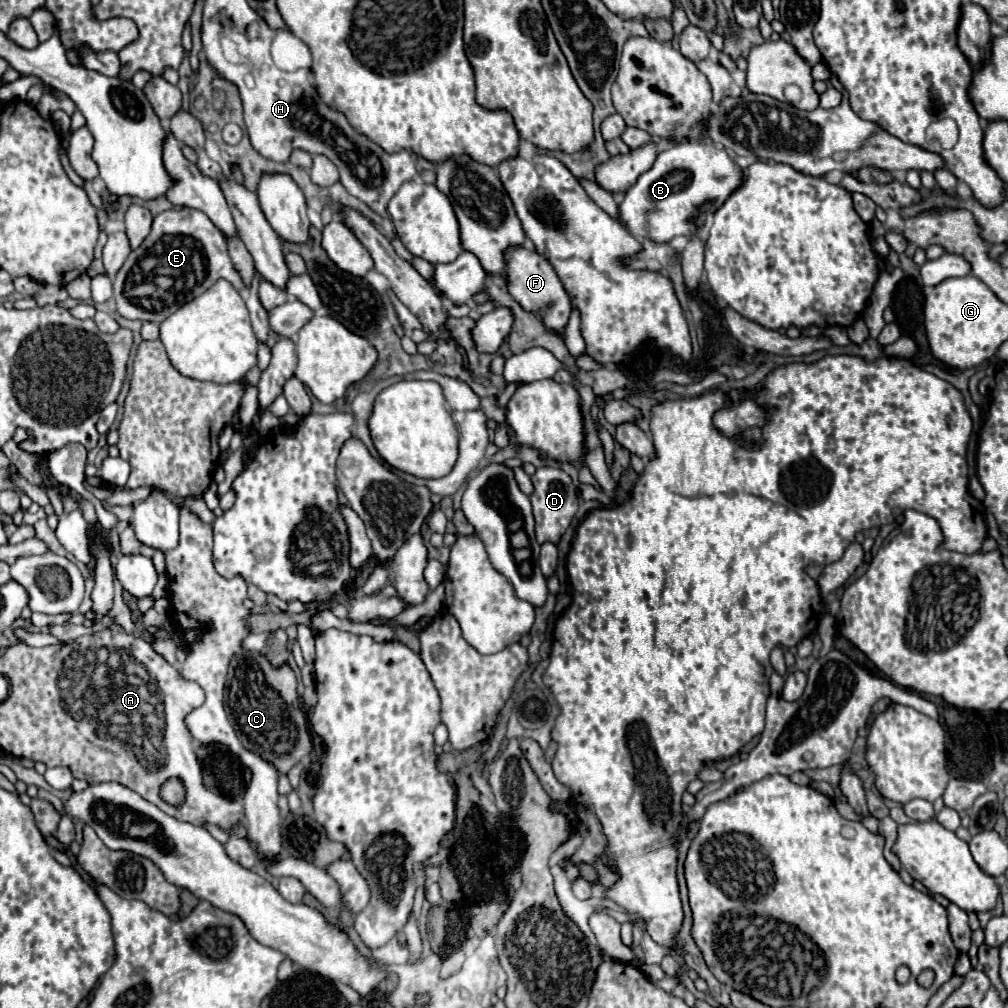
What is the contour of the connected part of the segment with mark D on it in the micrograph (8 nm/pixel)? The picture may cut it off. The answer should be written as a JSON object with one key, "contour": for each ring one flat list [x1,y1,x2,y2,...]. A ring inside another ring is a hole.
{"contour":[[540,467,536,475,532,477,534,493,532,493,532,507,534,507,534,519,536,519,536,537,540,543,552,541,558,543,562,533,568,529,572,517,578,511,578,493,572,483,572,479,558,467]]}

